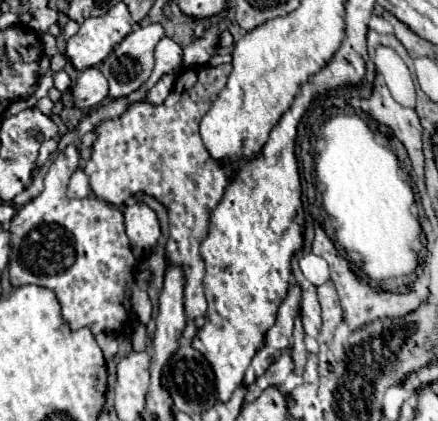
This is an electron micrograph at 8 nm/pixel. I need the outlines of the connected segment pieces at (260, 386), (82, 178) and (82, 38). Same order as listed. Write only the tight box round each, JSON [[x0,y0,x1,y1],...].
[[244,351,294,403],[68,171,90,199],[66,3,132,71]]

